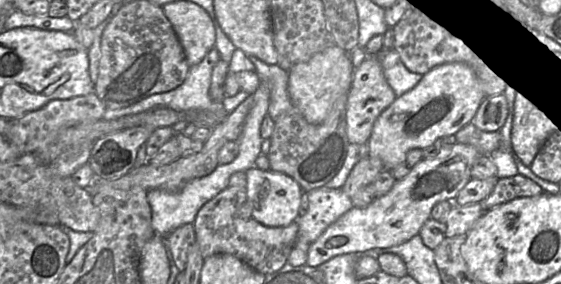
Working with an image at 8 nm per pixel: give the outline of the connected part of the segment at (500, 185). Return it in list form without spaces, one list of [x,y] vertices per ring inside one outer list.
[[[517,173],[516,175],[499,178],[491,193],[480,201],[485,211],[508,202],[517,197],[535,196],[543,193],[543,189],[532,179]]]

